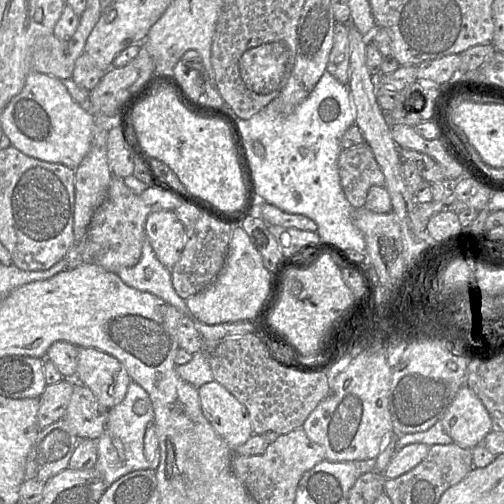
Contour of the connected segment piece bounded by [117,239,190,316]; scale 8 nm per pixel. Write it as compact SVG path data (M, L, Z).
M147 239L143 242L138 263L119 270L117 275L126 285L154 294L177 308L183 315L190 316L186 301L177 294L172 285L170 269L157 259Z

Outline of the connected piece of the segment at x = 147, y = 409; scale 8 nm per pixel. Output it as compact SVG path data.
M131 381L122 402L109 409L105 430L96 440L98 457L94 468L100 473L107 486L125 474L149 468L149 463L144 454L144 436L147 427L153 422L154 409L149 394L138 383Z

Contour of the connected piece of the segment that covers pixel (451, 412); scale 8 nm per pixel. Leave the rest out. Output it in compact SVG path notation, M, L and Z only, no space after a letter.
M467 385L459 389L441 422L445 432L462 448L482 444L492 431L492 415Z

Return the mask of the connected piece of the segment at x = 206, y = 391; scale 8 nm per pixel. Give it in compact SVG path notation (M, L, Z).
M217 381L199 387L204 416L231 449L243 445L253 435L246 407Z

